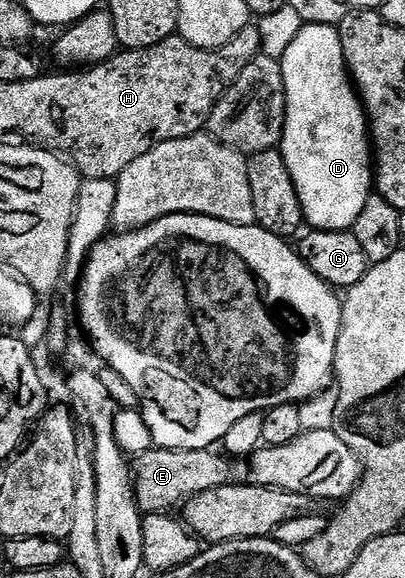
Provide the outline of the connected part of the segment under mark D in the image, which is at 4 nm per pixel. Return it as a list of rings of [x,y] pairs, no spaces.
[[[304,25],[297,39],[293,39],[289,51],[285,51],[281,64],[287,96],[281,152],[292,176],[293,187],[297,187],[303,220],[312,230],[350,230],[373,195],[373,138],[369,132],[367,110],[363,108],[357,86],[347,72],[338,28],[333,25]]]

